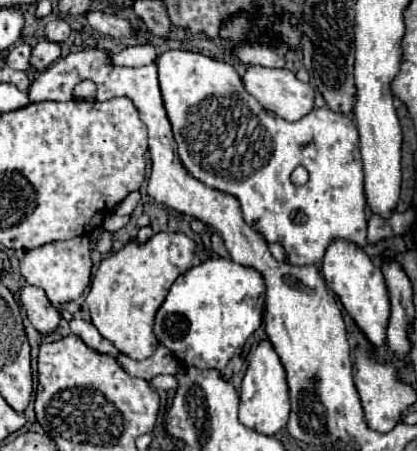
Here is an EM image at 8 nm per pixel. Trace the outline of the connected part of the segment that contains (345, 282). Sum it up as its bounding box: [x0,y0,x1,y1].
[321,239,389,347]

